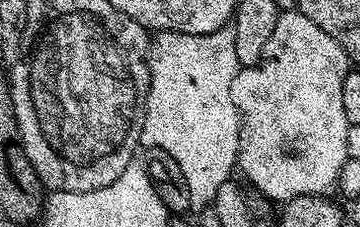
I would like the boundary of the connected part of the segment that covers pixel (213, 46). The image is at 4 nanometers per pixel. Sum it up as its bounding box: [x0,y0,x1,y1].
[142,28,241,203]

